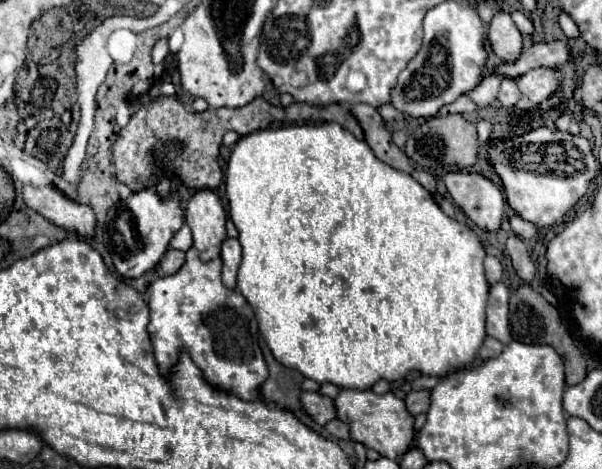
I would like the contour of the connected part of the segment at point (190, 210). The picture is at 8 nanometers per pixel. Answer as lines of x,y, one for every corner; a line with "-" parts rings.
205,189
197,191
185,209
185,223
193,231
193,247
197,247
201,261
219,257
221,245
227,237
227,213
217,193

